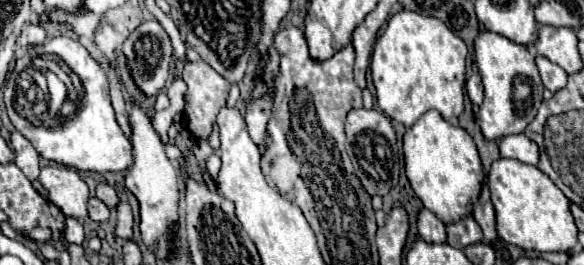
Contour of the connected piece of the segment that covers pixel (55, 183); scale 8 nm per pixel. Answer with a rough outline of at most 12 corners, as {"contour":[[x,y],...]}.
{"contour":[[64,165],[40,171],[48,199],[68,217],[88,217],[88,185]]}

